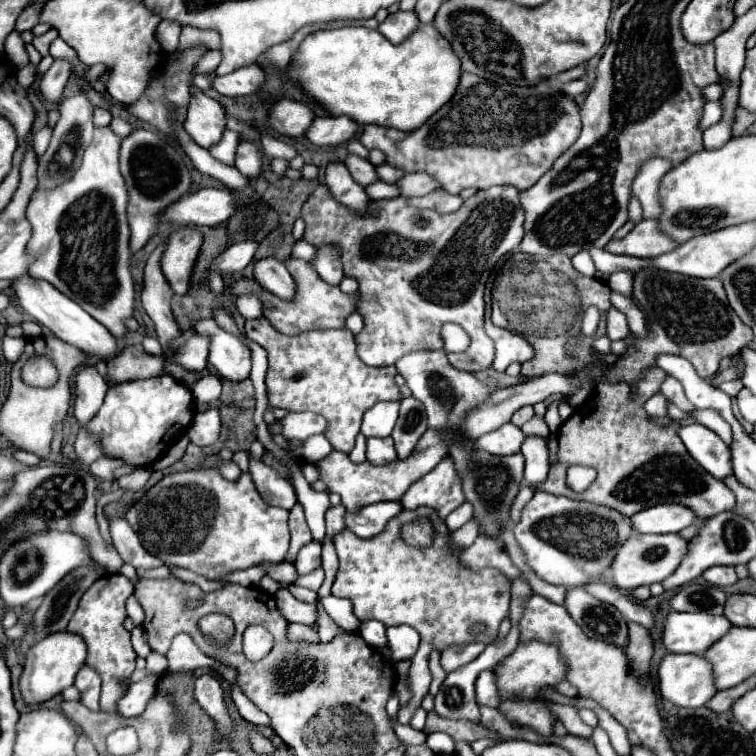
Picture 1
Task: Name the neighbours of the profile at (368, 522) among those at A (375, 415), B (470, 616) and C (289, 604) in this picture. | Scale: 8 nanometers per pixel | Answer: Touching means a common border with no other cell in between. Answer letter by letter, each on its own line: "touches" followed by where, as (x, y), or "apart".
A: apart
B: touches (378, 533)
C: apart

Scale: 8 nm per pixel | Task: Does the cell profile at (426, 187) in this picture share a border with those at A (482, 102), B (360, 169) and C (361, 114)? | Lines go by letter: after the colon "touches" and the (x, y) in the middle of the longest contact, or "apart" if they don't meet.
A: touches (426, 173)
B: apart
C: apart

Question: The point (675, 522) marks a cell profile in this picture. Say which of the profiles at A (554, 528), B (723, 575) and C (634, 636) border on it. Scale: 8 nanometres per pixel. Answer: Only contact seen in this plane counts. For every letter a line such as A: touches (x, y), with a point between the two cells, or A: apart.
A: touches (632, 525)
B: apart
C: apart

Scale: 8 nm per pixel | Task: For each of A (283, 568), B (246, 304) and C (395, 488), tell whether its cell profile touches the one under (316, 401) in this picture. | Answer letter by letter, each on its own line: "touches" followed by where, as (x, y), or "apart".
A: apart
B: touches (252, 319)
C: touches (340, 451)

